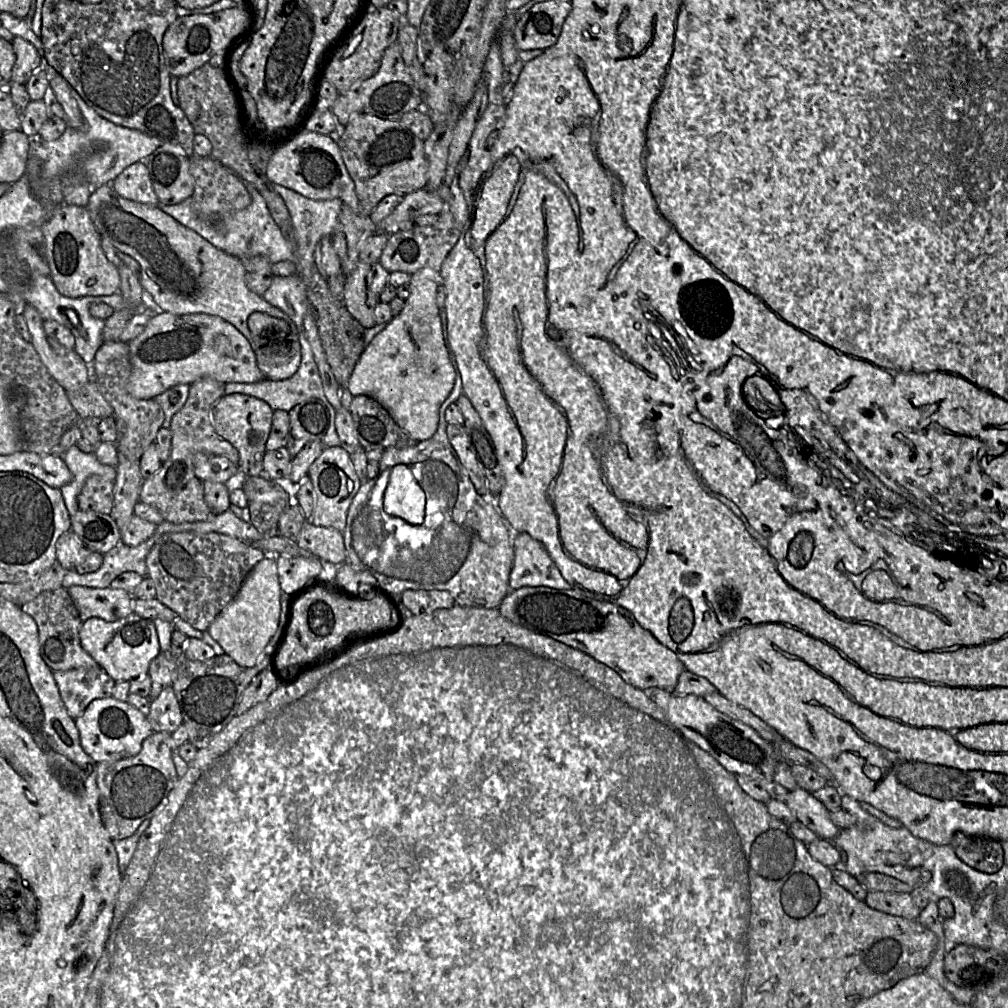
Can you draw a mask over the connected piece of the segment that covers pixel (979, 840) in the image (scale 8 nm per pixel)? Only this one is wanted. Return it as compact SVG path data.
M955 835L949 845L956 856L971 868L993 874L1004 865L1002 844L984 836Z

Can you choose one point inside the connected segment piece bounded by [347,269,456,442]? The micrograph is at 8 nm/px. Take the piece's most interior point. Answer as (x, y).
(406, 368)

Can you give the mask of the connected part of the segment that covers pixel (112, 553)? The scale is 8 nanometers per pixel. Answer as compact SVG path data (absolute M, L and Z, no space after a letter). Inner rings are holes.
M155 529L154 534L149 539L135 547L120 542L103 555L103 563L95 572L78 574L75 570L68 570L61 587L65 589L71 586L107 588L117 576L124 572L136 572L146 577L146 556L159 539L157 532Z

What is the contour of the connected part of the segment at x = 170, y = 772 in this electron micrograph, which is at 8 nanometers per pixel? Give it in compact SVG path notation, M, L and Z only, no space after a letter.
M152 732L135 756L97 763L99 812L113 840L130 837L144 820L151 819L164 806L179 780L172 752L171 733Z

